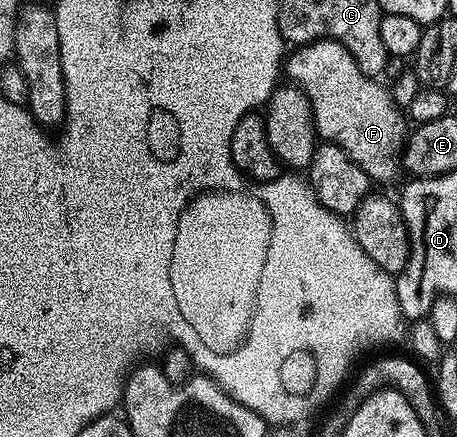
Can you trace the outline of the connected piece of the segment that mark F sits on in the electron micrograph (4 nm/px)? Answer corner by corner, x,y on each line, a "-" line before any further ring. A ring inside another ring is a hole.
316,39
296,46
292,51
295,52
286,56
285,71
295,78
292,80
309,97
318,138
337,144
376,184
393,182
401,175
401,160
409,126
403,120
404,112
395,104
390,90
386,86
382,87
378,78
361,73
357,69
357,61
353,61
349,52
334,39

